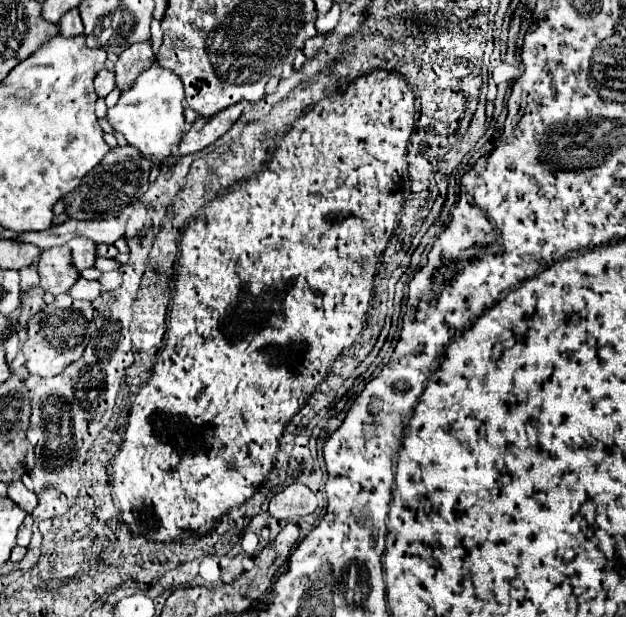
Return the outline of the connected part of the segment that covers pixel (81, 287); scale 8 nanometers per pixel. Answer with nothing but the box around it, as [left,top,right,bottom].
[68,278,100,300]

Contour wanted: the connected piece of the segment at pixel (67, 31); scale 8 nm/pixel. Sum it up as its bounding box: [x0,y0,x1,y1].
[60,8,84,38]

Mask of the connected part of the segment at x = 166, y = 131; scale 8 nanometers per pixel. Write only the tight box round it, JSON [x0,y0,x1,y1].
[106,19,186,168]

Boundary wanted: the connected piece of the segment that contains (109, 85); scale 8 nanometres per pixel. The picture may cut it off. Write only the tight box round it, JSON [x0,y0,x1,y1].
[94,70,116,98]

